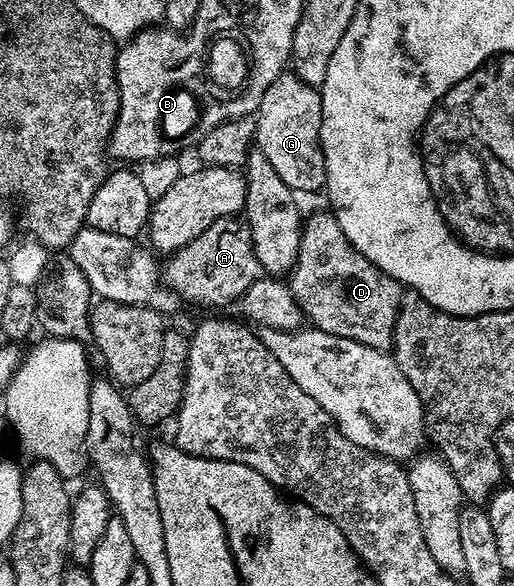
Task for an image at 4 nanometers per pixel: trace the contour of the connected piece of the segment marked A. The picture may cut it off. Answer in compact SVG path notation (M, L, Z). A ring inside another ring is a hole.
M244 218L220 219L212 223L195 241L183 249L172 252L163 263L163 283L174 291L186 304L198 303L201 307L225 307L242 298L249 286L263 272L259 257L255 255L255 245L251 239L251 229Z

